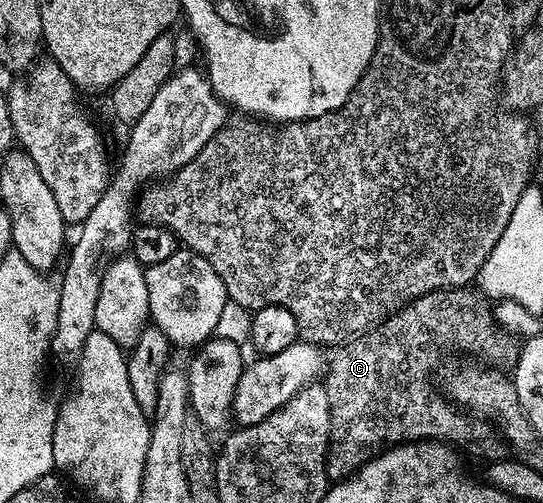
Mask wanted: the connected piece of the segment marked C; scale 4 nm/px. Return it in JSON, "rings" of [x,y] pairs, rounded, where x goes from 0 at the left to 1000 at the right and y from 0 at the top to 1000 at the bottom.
{"rings":[[[867,569],[832,571],[775,586],[705,634],[694,650],[617,688],[608,732],[597,748],[608,815],[608,883],[600,895],[602,954],[639,952],[680,913],[692,911],[716,889],[729,889],[737,881],[820,877],[849,893],[860,907],[875,905],[893,917],[934,911],[936,883],[912,843],[890,837],[871,823],[853,821],[834,799],[821,801],[810,783],[799,781],[788,757],[814,710],[814,698],[913,700],[921,686],[913,658],[917,654],[908,612],[880,575]]]}

